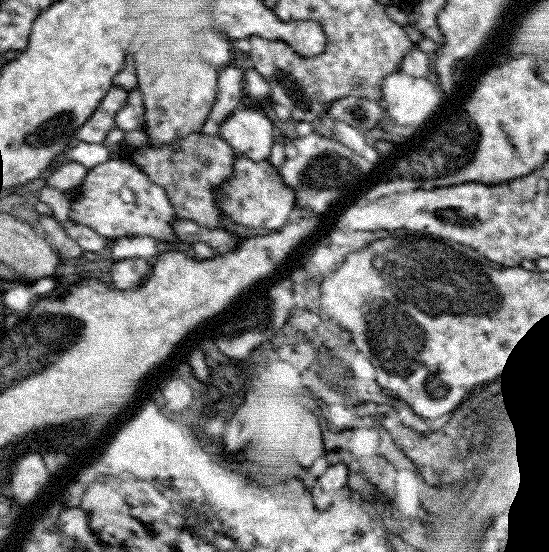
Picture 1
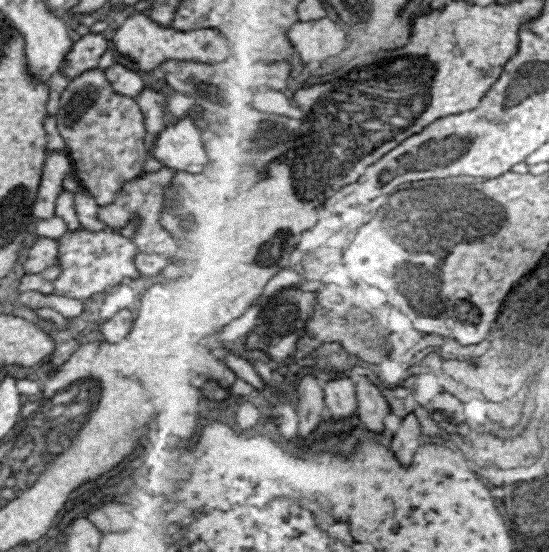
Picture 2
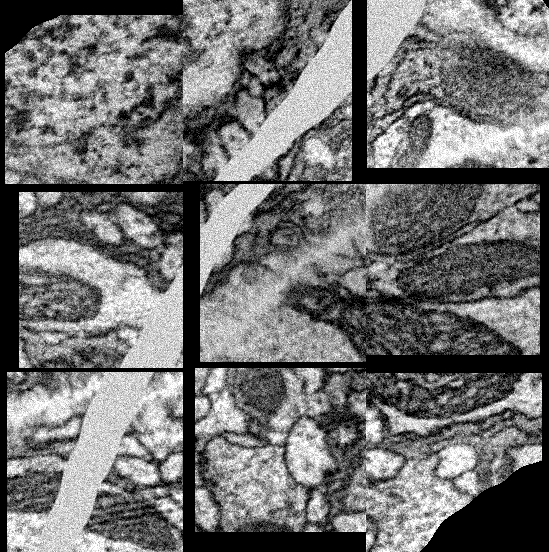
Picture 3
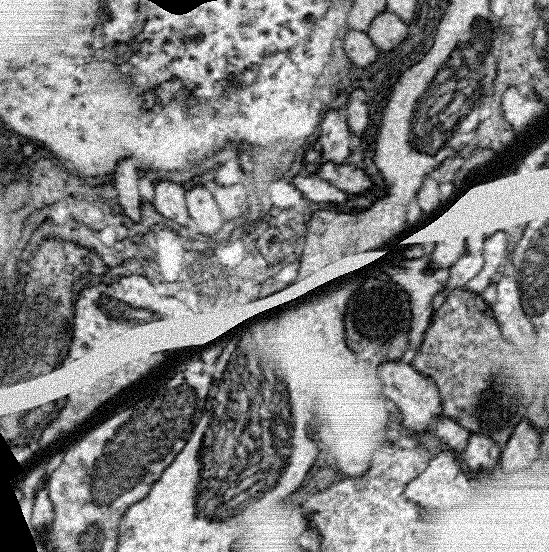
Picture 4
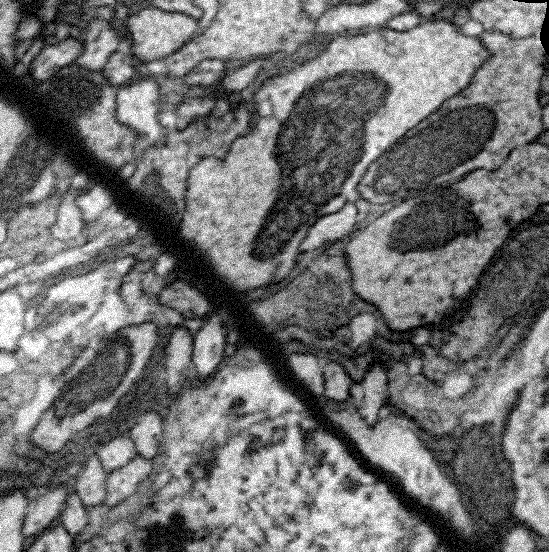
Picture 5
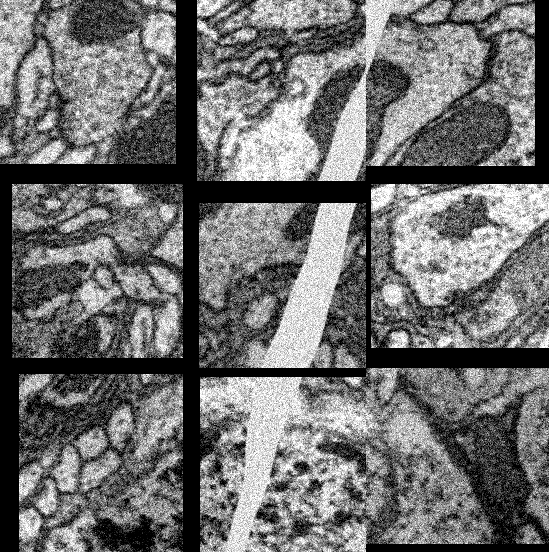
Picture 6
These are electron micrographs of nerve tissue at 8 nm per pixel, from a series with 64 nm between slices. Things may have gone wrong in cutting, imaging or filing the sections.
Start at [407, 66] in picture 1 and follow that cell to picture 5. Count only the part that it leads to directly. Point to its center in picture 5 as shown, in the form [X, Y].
[316, 4]

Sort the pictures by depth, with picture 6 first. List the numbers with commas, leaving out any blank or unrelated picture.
6, 5, 4, 3, 2, 1

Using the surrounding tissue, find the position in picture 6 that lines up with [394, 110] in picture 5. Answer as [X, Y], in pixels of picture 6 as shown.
[419, 104]

